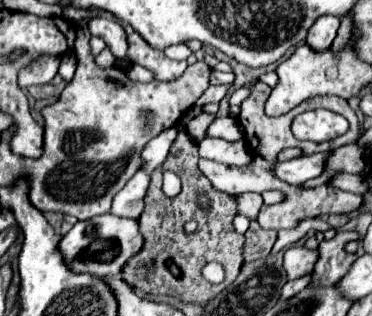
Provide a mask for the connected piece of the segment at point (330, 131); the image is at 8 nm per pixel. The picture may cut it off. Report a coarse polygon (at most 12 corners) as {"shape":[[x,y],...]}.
{"shape":[[306,111],[292,121],[296,139],[330,141],[348,131],[342,115]]}

